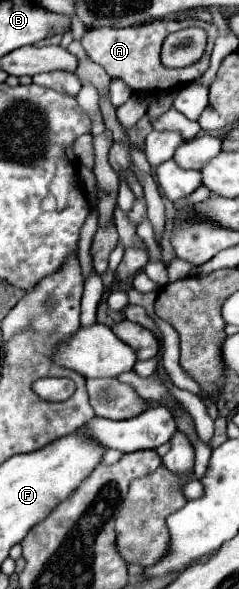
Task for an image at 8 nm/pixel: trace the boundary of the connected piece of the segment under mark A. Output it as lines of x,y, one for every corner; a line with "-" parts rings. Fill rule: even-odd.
154,21
154,23
146,23
146,25
136,25
130,29
92,29
82,37
82,47
88,53
88,57
92,61
96,61
98,65
102,65
106,69
106,73
110,77
122,79
126,81
126,85
132,91
140,91
140,93
156,93
156,91
172,91
178,89
186,83
192,83
194,79
198,79
210,65
210,55
214,49
214,41
218,37
218,27
216,23
204,23
204,21
-
186,27
202,27
208,33
208,47
204,57
194,65
194,67
186,67
186,69
168,69
162,65
160,61
160,47
162,41
178,31
178,29
186,29

